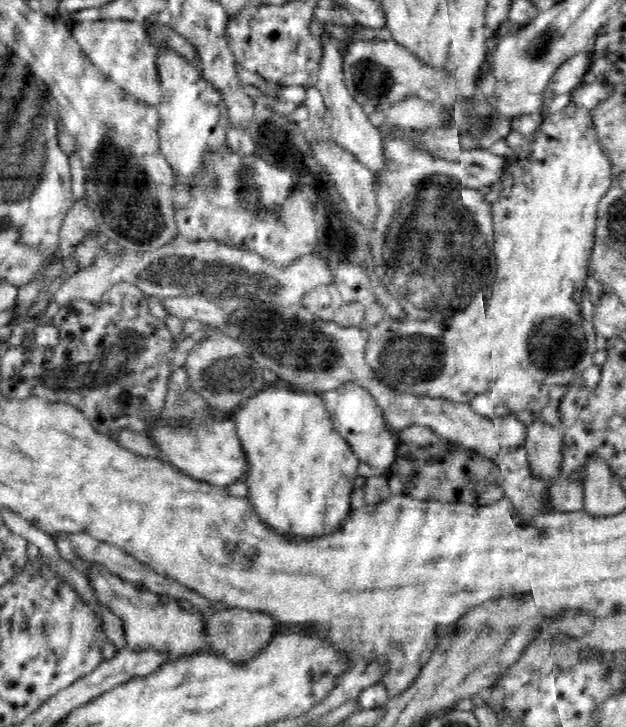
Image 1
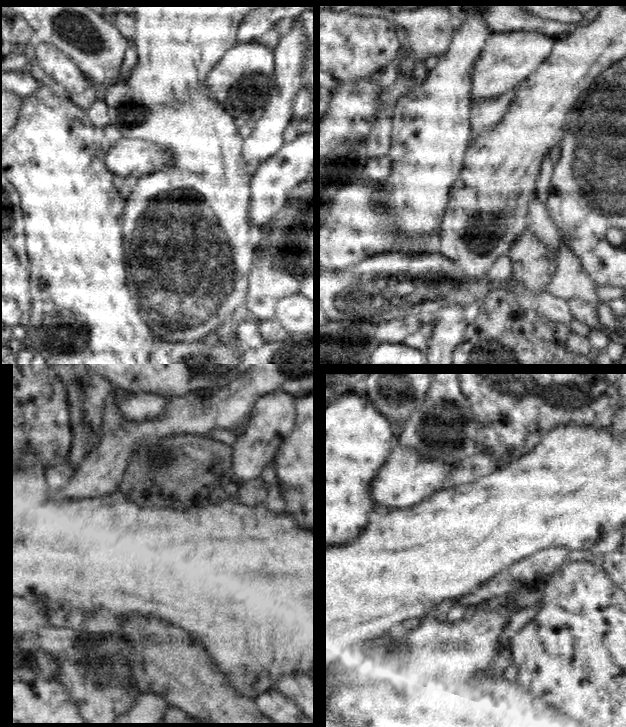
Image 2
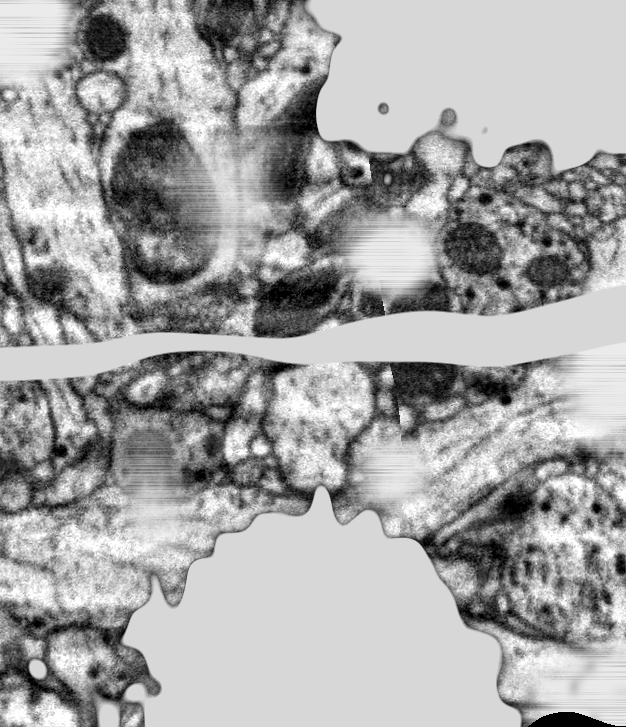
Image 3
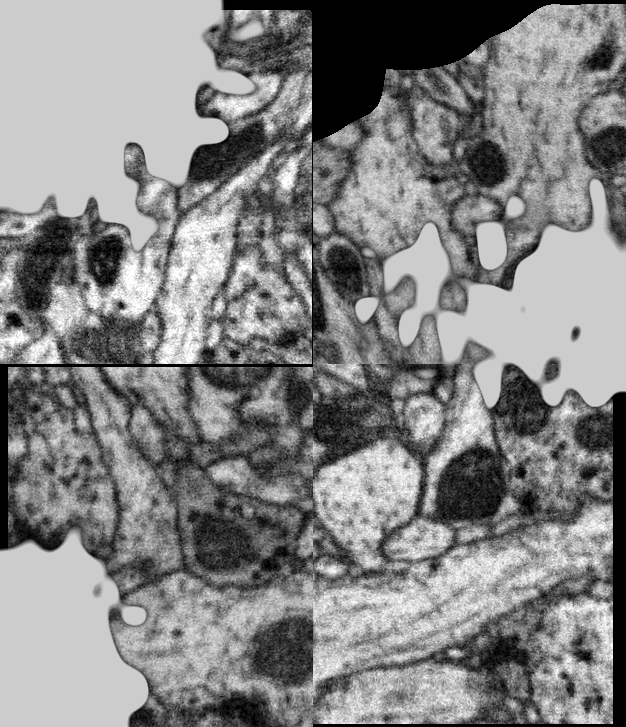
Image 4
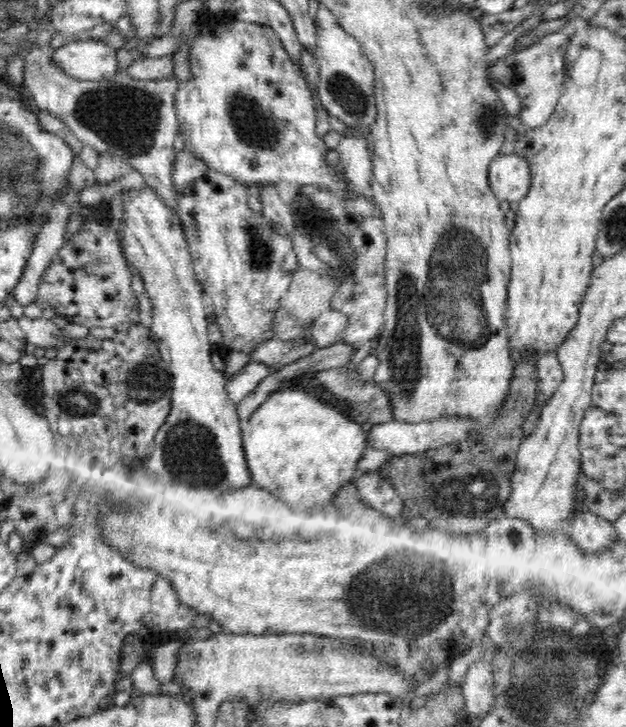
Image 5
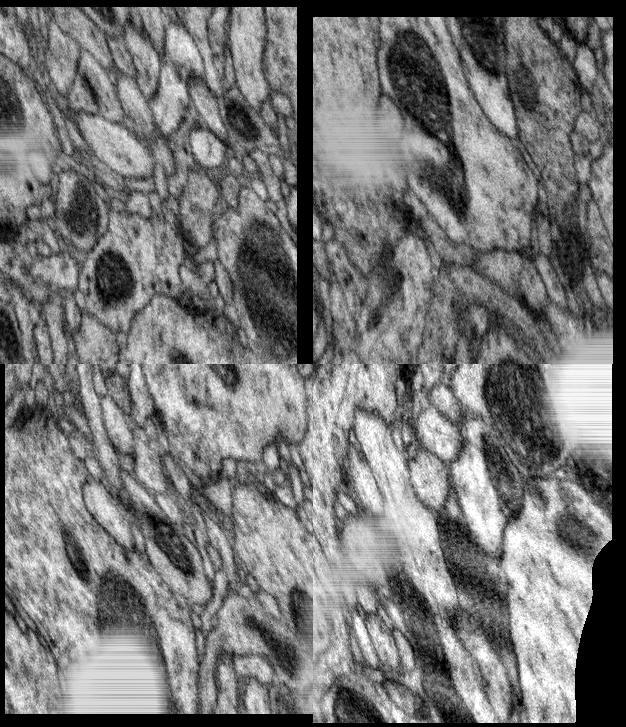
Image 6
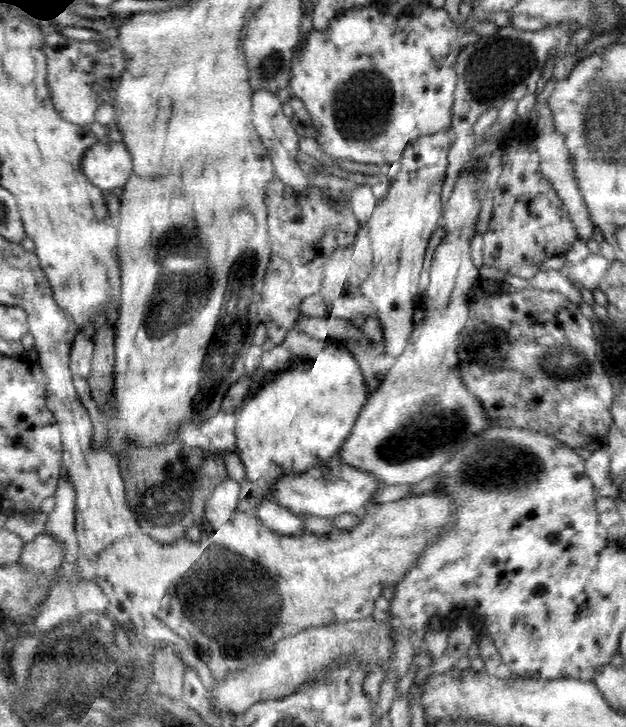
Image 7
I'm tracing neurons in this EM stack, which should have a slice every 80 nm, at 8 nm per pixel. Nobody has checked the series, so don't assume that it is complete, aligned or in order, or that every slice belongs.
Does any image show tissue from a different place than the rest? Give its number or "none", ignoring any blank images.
6

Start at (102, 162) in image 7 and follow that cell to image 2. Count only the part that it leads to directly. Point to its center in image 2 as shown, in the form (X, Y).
(133, 157)

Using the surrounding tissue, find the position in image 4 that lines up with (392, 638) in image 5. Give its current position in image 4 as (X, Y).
(307, 687)

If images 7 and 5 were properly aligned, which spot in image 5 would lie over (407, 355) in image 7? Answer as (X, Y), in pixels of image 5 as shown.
(217, 392)

